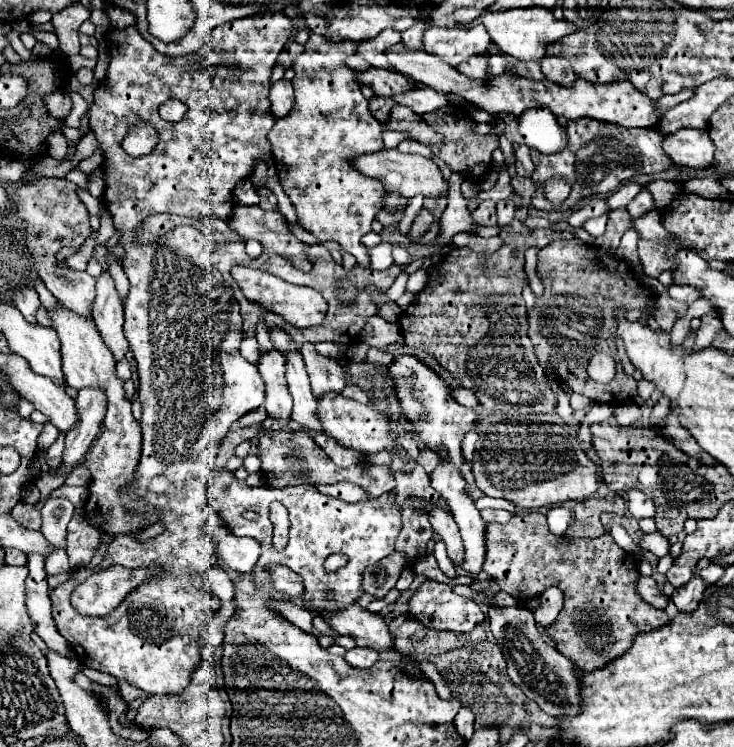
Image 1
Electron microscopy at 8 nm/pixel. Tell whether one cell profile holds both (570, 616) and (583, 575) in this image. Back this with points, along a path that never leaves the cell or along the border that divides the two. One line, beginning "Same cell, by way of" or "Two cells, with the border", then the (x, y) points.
Same cell, by way of (570, 612), (574, 602)

